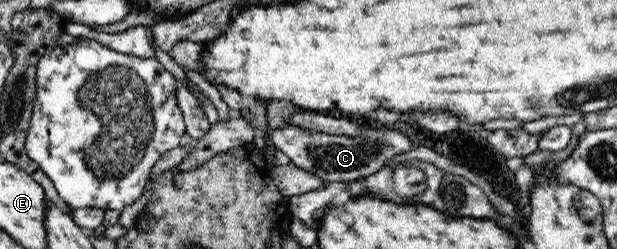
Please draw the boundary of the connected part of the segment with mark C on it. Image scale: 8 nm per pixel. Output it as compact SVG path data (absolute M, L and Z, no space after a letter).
M285 123L282 127L269 130L273 145L291 158L295 168L309 172L327 181L353 181L357 178L365 179L387 166L387 161L403 151L413 149L413 144L399 130L391 126L381 128L365 128L363 137L347 137L346 135L331 135L317 130L310 130L301 126Z

